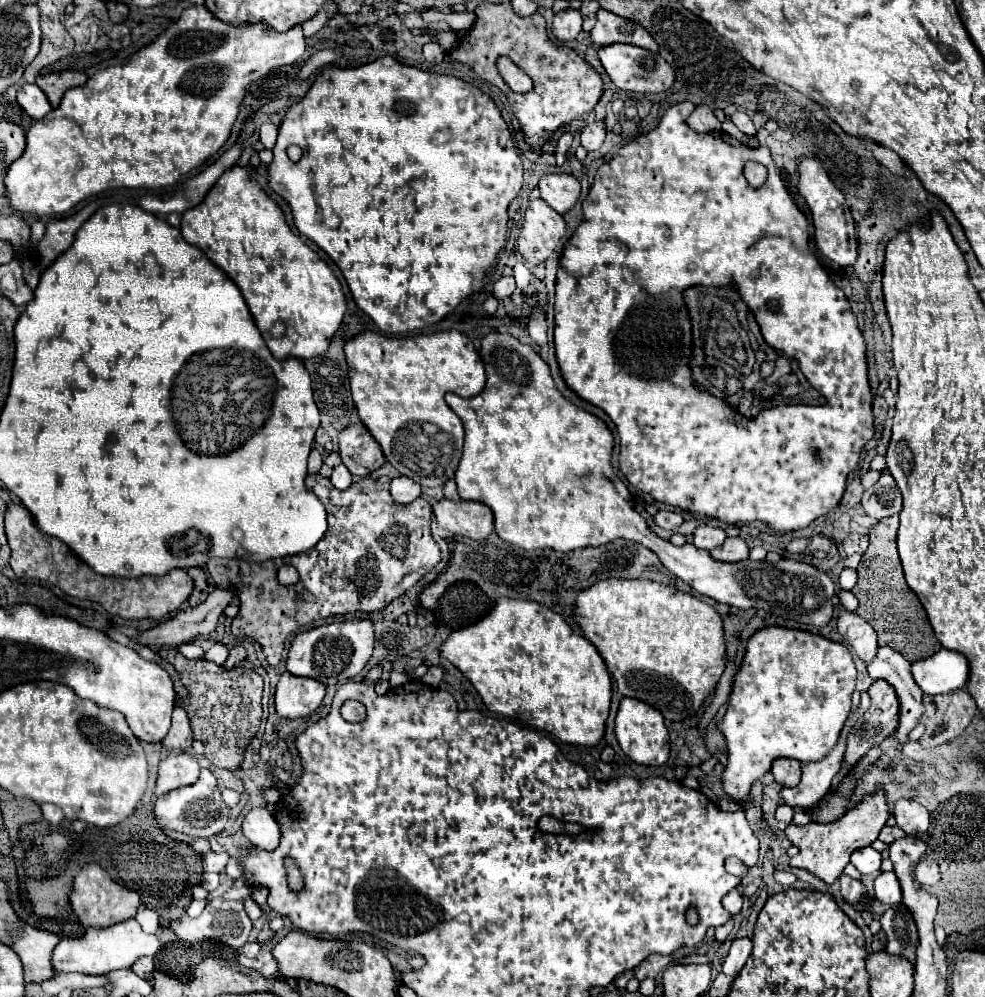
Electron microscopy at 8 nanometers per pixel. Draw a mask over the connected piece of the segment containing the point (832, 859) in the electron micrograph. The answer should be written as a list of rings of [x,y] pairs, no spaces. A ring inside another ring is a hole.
[[[877,790],[877,794],[865,796],[853,810],[847,810],[843,818],[839,818],[831,824],[815,824],[815,822],[811,822],[807,826],[789,824],[785,834],[801,850],[795,858],[789,860],[789,866],[803,868],[831,886],[843,874],[843,868],[849,864],[849,856],[857,848],[865,848],[877,840],[887,818],[889,818],[889,808],[885,802],[885,794],[883,794],[883,790]]]

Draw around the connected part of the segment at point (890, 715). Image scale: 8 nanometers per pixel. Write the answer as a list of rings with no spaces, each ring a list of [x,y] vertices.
[[[875,680],[871,686],[869,686],[869,696],[871,696],[871,706],[869,710],[855,722],[855,726],[851,728],[849,736],[847,736],[847,750],[845,750],[845,758],[843,758],[843,766],[839,770],[839,774],[835,776],[833,780],[833,790],[839,786],[839,782],[847,776],[847,772],[859,762],[861,756],[867,754],[867,750],[871,750],[873,746],[879,746],[885,738],[889,738],[893,734],[893,730],[897,728],[897,722],[899,722],[899,702],[897,702],[897,696],[895,696],[895,690],[893,686],[889,686],[887,682],[881,682],[881,680]]]

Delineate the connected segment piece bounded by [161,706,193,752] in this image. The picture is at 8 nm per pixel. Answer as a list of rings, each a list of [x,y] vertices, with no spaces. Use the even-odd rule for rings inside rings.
[[[175,706],[173,710],[173,724],[171,724],[171,730],[169,734],[165,736],[165,740],[161,742],[165,748],[169,750],[189,750],[191,744],[193,744],[193,734],[191,734],[191,728],[189,728],[189,718],[185,714],[185,710],[181,706]]]

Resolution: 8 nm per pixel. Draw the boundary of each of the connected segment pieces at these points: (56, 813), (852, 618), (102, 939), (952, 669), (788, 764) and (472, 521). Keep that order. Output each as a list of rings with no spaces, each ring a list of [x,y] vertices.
[[[41,804],[41,810],[43,810],[43,818],[51,824],[59,824],[63,820],[63,812],[61,808],[53,806],[53,804]]]
[[[841,608],[839,618],[837,618],[837,630],[851,644],[853,652],[865,664],[873,662],[873,658],[875,658],[875,654],[879,650],[877,634],[863,618],[859,618],[855,612],[849,612],[849,610]]]
[[[135,918],[113,924],[109,928],[87,928],[85,936],[81,938],[65,938],[57,944],[57,948],[53,950],[51,956],[51,964],[53,970],[57,974],[63,972],[79,972],[79,974],[93,974],[93,976],[101,976],[119,968],[129,968],[137,958],[141,956],[155,956],[159,950],[163,948],[163,942],[159,940],[159,936],[151,936],[145,934],[141,930],[141,926],[137,924]]]
[[[941,648],[927,660],[913,662],[911,672],[925,694],[947,694],[957,688],[965,688],[969,664],[963,654]]]
[[[779,758],[773,762],[771,774],[781,786],[797,786],[801,780],[801,762],[791,758]]]
[[[439,500],[433,506],[437,524],[451,534],[467,536],[471,540],[485,540],[493,532],[493,514],[489,506],[479,502],[451,502]]]

